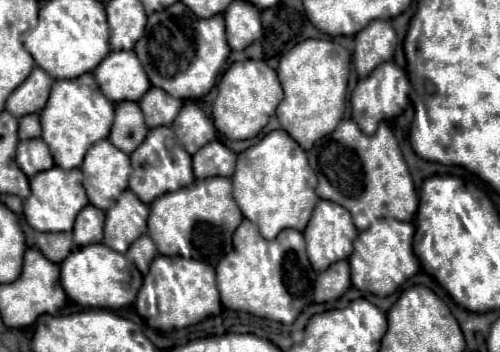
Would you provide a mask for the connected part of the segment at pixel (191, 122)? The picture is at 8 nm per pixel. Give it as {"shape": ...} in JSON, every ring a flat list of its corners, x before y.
{"shape":[[186,103,178,117,172,123,172,129,180,141,180,145,194,155,202,145,216,139,216,129,210,121,210,117,196,105]]}

